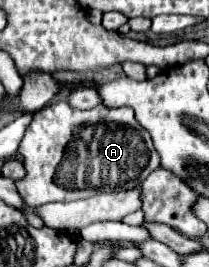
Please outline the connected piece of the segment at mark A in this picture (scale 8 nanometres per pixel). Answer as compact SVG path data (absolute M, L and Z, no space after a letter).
M66 101L52 103L52 107L44 107L34 115L32 123L24 133L18 153L24 157L26 177L22 181L16 181L16 187L20 189L26 205L32 207L40 207L52 201L86 199L98 191L136 189L140 187L140 181L144 181L144 177L148 177L160 165L158 153L150 141L150 133L138 121L134 121L132 109L110 109L98 105L92 111L78 111L72 109Z

